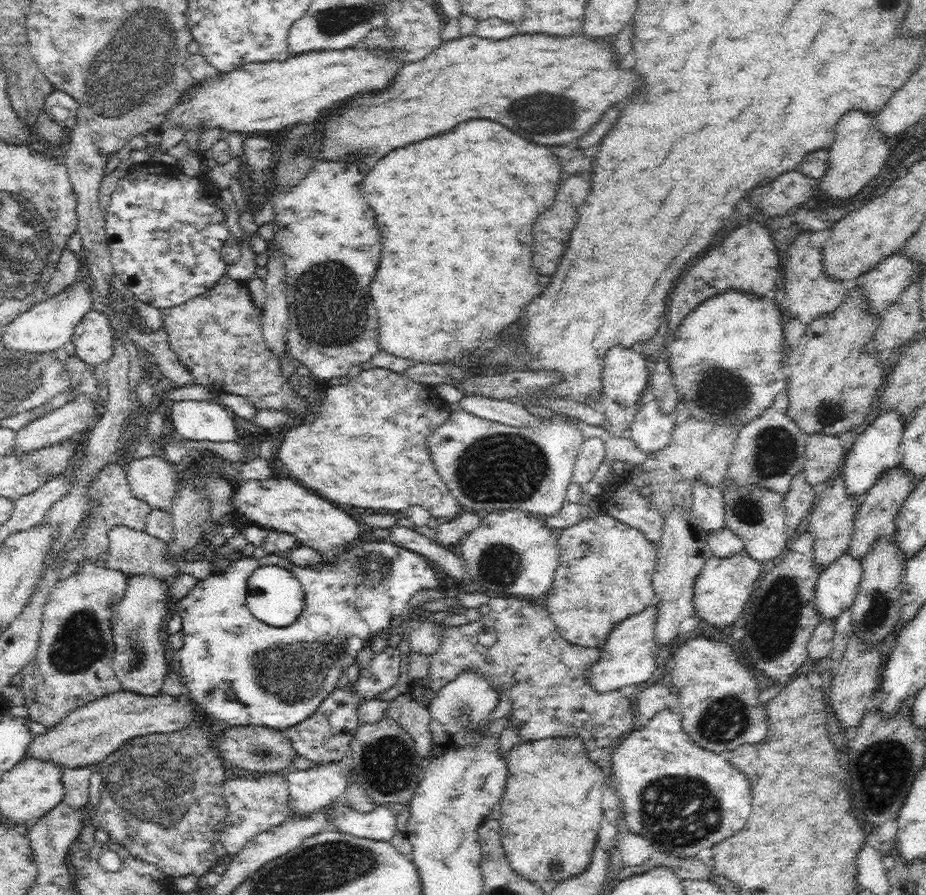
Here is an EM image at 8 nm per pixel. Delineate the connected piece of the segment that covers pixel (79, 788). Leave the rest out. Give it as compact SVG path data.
M64 767L64 801L72 807L86 808L92 801L89 792L91 771L88 767Z

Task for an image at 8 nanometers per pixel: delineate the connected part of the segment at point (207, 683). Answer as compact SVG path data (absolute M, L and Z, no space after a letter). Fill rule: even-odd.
M390 540L352 545L345 559L331 567L300 568L288 558L276 554L246 555L230 563L223 571L198 581L198 586L188 596L176 600L183 620L184 642L180 649L170 652L169 667L182 675L186 692L212 719L224 720L230 728L257 726L285 730L302 722L318 708L338 682L341 672L355 662L357 653L367 642L370 643L370 639L406 609L412 595L440 586L443 573L436 571L430 562L432 560L422 554ZM272 565L290 571L305 593L302 614L290 626L268 626L254 617L247 606L250 575L258 567ZM228 689L234 692L232 700L225 695Z

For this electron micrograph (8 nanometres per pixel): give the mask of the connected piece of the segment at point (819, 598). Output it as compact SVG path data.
M846 549L841 556L824 568L815 587L816 604L823 616L836 617L839 612L842 612L844 606L853 605L862 584L863 574L864 567L861 559L854 556L850 549Z

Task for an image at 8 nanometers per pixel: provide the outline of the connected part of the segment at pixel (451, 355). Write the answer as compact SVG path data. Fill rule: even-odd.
M470 118L466 122L456 124L448 132L434 134L424 140L406 144L402 148L388 152L384 158L378 160L374 170L366 176L364 188L366 188L368 204L376 212L378 230L384 242L380 270L376 274L376 280L370 286L370 292L380 316L381 348L412 362L440 363L454 359L466 353L466 350L478 348L486 338L494 338L519 318L520 312L526 310L530 302L533 302L532 298L538 294L536 292L538 280L534 280L536 278L534 272L528 272L532 270L532 224L538 214L542 214L548 206L552 206L560 180L564 180L564 176L560 176L563 174L563 168L558 158L559 156L554 154L550 146L540 146L526 138L520 138L516 132L512 132L500 122L494 122L490 118Z

